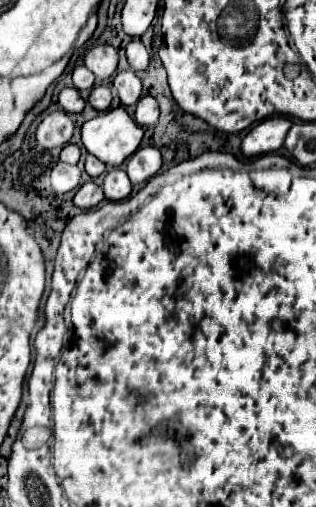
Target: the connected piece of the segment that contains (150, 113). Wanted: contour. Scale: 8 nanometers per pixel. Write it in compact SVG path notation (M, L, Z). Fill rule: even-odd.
M143 95L137 105L135 105L135 123L141 125L141 127L147 127L147 125L155 125L157 119L159 119L159 105L153 97L149 95Z

